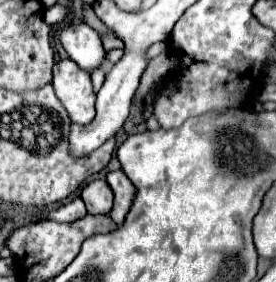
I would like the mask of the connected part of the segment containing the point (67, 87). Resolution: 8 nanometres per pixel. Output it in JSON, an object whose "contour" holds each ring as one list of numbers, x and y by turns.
{"contour":[[62,59,54,63,52,73,54,73,52,85,56,97,66,107,72,123,78,125,92,123,96,115,94,111,96,93,90,83,90,73,84,71,80,65,76,65,72,59]]}

